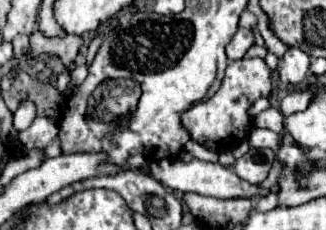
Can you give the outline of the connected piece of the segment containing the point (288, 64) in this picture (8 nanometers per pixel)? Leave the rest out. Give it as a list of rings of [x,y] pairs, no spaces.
[[[289,48],[279,64],[279,76],[285,84],[299,84],[309,70],[309,56],[301,48]]]

